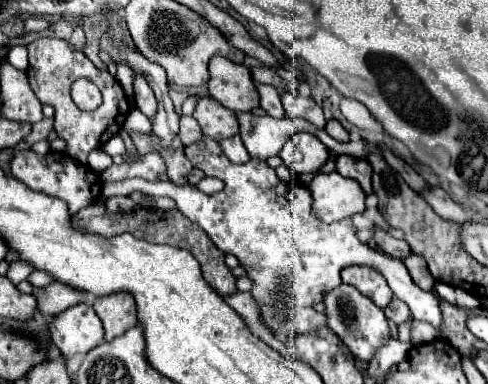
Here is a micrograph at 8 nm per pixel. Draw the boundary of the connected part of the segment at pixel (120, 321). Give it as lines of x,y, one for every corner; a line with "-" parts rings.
111,293
109,297
97,297
93,309
103,321
105,341
123,335
127,329
137,325
137,305
129,293

